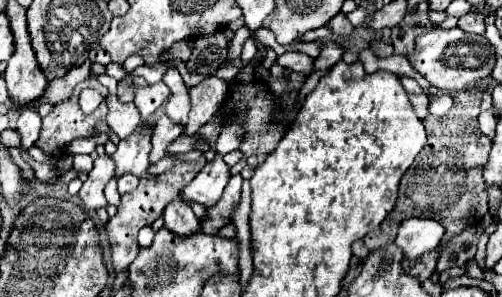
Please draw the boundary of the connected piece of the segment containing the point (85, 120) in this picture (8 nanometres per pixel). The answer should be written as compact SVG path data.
M96 78L84 80L74 88L74 94L70 100L54 106L54 110L42 120L40 138L36 140L36 148L40 148L46 154L62 154L66 146L76 138L86 138L94 134L94 124L100 120L106 120L108 104L102 102L94 114L86 116L82 114L78 106L78 94L84 88L92 88L92 82L98 82Z

